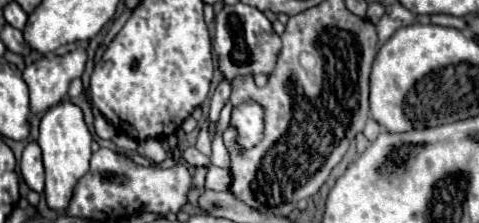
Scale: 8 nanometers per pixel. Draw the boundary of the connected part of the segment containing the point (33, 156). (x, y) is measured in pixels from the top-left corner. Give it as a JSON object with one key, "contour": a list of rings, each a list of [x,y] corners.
{"contour":[[[29,143],[21,157],[21,175],[23,181],[31,191],[43,193],[45,189],[45,173],[43,173],[43,161],[41,161],[41,149],[37,143]]]}

